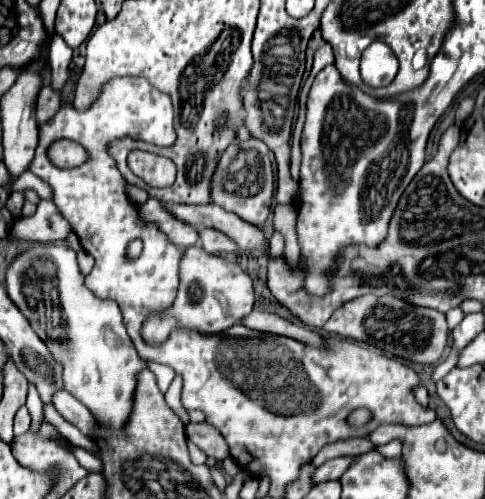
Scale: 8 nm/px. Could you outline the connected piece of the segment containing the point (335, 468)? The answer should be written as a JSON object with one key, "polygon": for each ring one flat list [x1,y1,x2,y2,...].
{"polygon":[[338,457,332,461,326,461,322,467,316,467,312,473,312,483,322,483,322,481,330,481,330,479,340,479,340,473,344,473,348,469,348,465,352,463,352,457]]}

